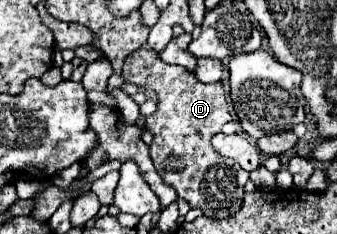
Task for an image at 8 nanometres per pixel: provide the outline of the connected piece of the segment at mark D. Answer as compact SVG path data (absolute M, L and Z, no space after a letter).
M138 48L132 52L124 62L122 78L124 82L150 88L158 96L158 110L152 116L146 116L144 122L146 130L154 134L150 156L162 180L178 192L178 198L188 200L192 208L202 208L210 218L226 218L238 212L248 172L234 160L218 156L210 144L212 136L232 120L222 82L202 84L186 68L158 60L158 54L152 48Z

